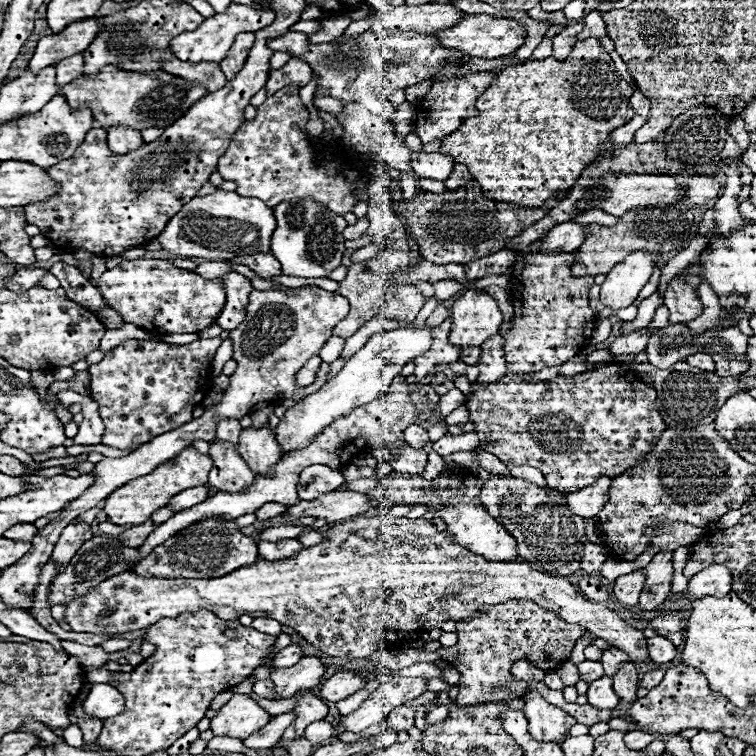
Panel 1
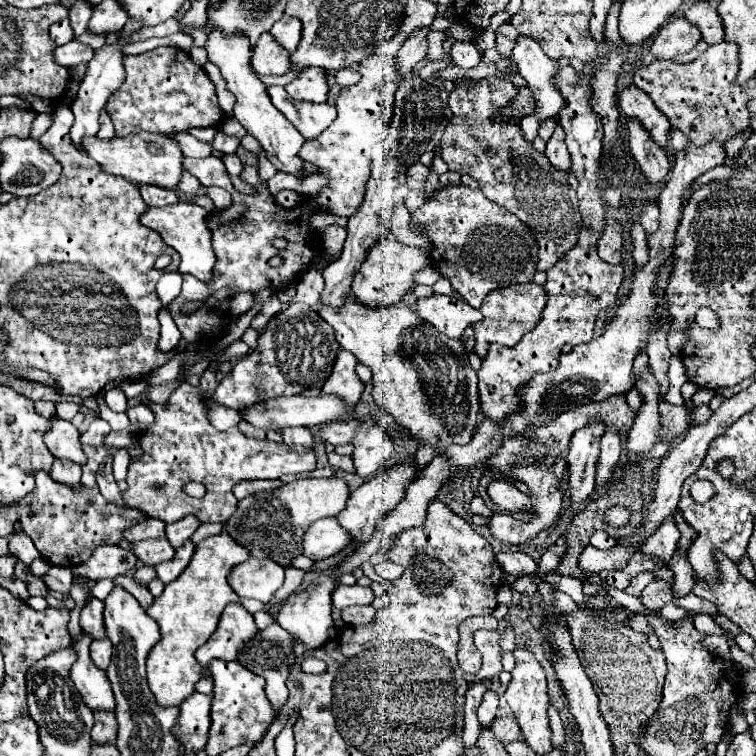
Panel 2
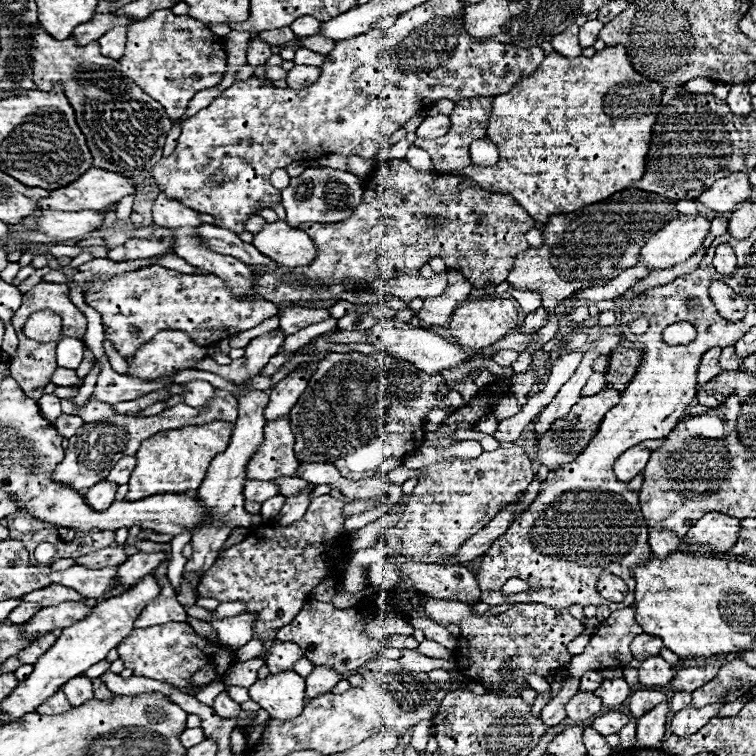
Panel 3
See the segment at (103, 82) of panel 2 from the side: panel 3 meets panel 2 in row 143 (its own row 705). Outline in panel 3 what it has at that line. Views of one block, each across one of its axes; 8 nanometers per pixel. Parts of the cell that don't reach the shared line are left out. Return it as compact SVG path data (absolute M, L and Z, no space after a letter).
M76 676L72 680L68 680L64 686L62 686L62 692L66 694L68 702L72 702L72 706L82 706L84 702L92 700L92 682L90 678L84 678L84 676Z

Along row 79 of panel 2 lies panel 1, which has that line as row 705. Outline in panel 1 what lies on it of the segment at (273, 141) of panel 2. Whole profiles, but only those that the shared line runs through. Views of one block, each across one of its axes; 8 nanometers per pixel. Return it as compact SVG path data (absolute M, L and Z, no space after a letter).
M234 694L228 704L224 704L214 718L210 718L210 730L214 736L230 736L230 738L248 738L260 730L260 726L270 722L270 714L260 708L246 694Z

